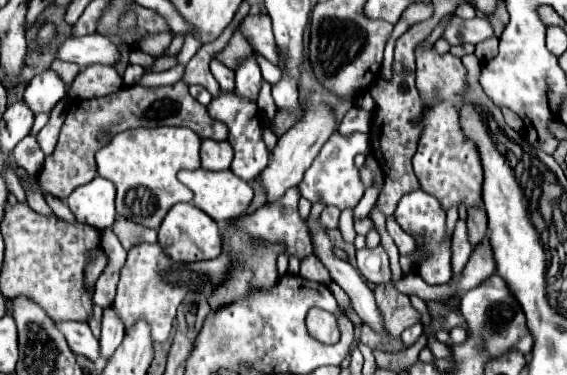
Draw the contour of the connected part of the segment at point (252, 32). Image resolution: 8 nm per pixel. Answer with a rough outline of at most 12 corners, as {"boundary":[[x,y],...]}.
{"boundary":[[245,16],[241,32],[271,64],[279,54],[269,16]]}

